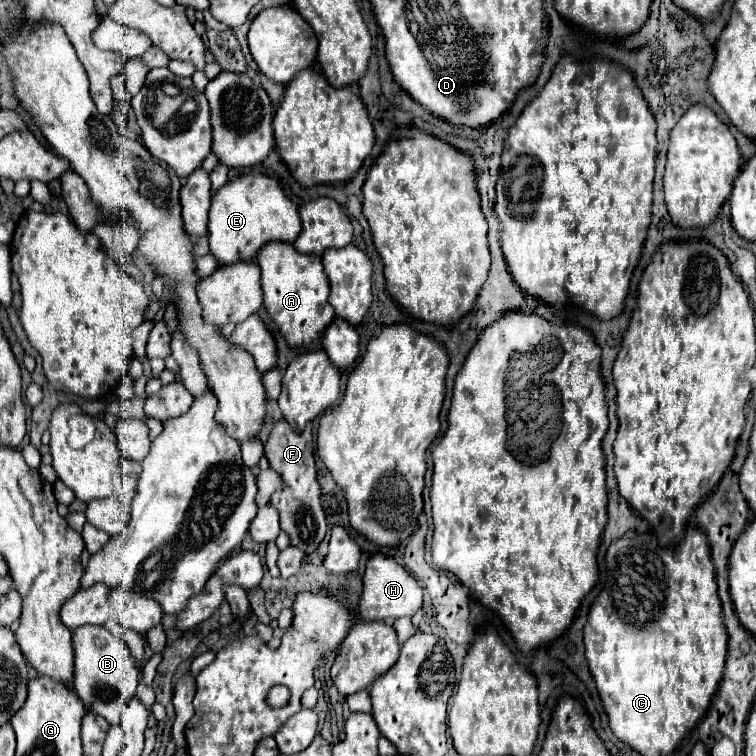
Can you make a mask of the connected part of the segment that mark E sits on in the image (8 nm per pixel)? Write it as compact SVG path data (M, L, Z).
M241 174L235 180L229 180L223 188L219 188L213 194L211 210L209 210L209 248L219 264L229 264L229 262L237 262L237 260L253 260L263 244L267 244L271 240L281 240L281 242L293 244L295 238L299 236L299 232L301 232L301 224L299 224L297 206L283 192L281 184L271 176Z

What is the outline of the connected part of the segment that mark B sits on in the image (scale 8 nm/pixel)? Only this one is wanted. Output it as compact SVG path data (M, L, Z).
M83 626L73 632L73 650L75 650L73 690L83 700L89 712L103 716L109 724L119 724L125 704L121 692L135 692L139 682L139 670L127 644L115 638L105 626Z

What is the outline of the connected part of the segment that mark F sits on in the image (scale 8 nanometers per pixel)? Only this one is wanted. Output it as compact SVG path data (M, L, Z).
M279 420L265 442L263 454L269 460L269 466L281 474L287 484L285 492L277 492L271 498L271 504L279 510L281 530L289 534L291 546L297 546L305 554L313 554L327 534L325 510L321 506L321 486L317 482L317 466L313 458L313 428L307 426L303 432L295 432L287 420Z

